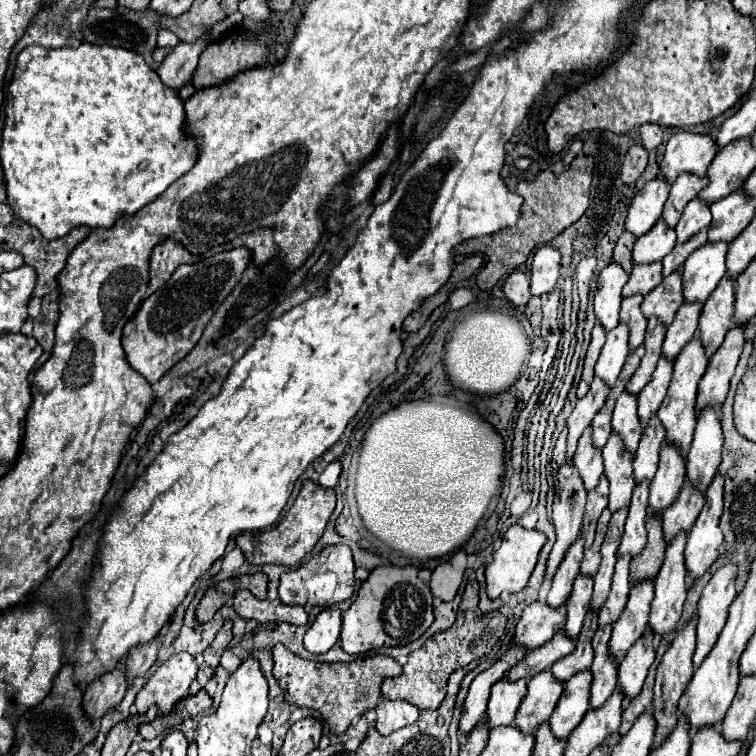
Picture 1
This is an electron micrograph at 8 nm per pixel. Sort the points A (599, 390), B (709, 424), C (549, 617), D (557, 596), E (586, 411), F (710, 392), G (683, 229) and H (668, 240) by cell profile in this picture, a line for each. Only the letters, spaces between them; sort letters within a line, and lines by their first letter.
A E
B
C
D
F
G
H

